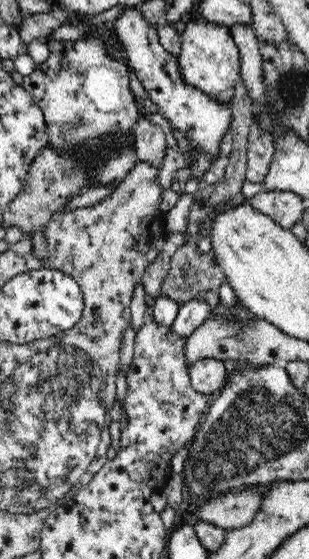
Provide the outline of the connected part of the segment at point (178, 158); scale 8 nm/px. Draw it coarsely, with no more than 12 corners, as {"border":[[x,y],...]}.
{"border":[[156,119],[164,130],[167,145],[158,180],[163,189],[170,189],[179,169],[193,160],[179,152],[170,121]]}

